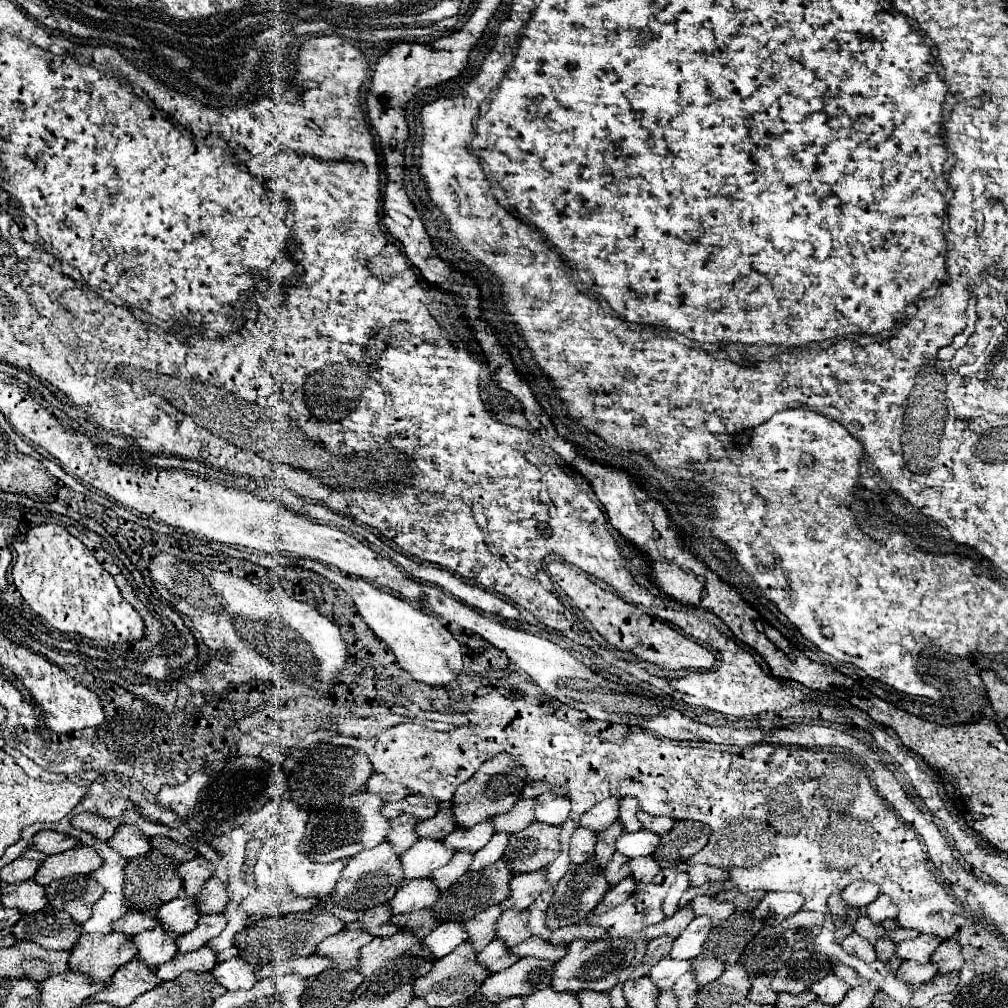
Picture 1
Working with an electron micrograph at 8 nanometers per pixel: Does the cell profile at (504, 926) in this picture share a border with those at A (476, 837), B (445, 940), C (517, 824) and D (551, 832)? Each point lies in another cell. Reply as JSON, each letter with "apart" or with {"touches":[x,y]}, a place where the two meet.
{"A":"apart","B":"apart","C":"apart","D":"apart"}

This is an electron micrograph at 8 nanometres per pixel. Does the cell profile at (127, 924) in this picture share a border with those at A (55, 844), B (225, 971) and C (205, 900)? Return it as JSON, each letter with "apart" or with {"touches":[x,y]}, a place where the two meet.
{"A":"apart","B":"apart","C":"apart"}

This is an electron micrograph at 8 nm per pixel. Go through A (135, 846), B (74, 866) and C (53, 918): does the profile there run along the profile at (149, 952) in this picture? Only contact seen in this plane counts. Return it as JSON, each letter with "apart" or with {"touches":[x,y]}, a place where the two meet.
{"A":"apart","B":"apart","C":"apart"}

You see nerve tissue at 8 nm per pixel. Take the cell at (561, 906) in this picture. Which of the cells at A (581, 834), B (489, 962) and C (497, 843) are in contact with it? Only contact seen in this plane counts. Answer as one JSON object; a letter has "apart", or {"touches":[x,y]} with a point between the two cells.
{"A":{"touches":[582,862]},"B":"apart","C":"apart"}

